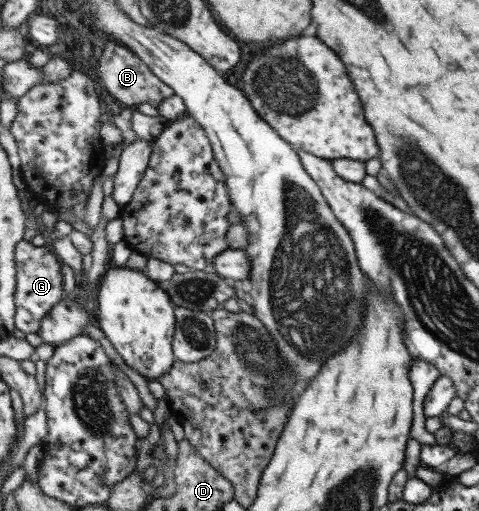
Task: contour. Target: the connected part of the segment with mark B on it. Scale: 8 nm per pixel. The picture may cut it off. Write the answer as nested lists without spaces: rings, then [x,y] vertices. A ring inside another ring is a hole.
[[[111,38],[107,39],[106,47],[102,51],[102,57],[98,61],[98,76],[108,93],[113,96],[118,104],[125,108],[129,106],[133,109],[139,104],[145,103],[156,108],[163,100],[176,95],[164,81],[152,72],[149,66],[145,64],[145,61],[136,56],[132,48]]]

